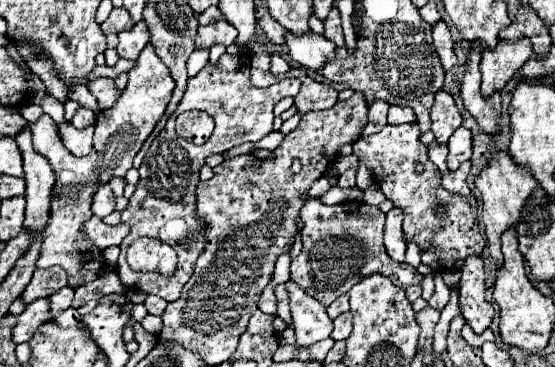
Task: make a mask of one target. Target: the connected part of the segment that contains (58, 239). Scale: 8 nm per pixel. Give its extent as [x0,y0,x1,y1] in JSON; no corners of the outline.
[29,43,175,289]

